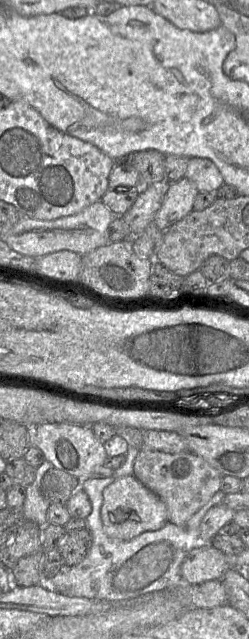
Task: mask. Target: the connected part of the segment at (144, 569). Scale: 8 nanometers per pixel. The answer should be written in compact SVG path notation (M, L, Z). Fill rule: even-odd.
M113 476L91 477L80 483L80 489L87 494L92 507L90 515L85 520L86 526L92 535L91 548L80 563L73 566L66 566L58 574L51 578L42 578L42 582L39 583L40 585L43 585L47 589L54 592L70 597L84 597L92 600L118 602L134 599L153 592L175 589L176 586L184 583L181 578L181 565L184 558L190 551L201 544L210 544L200 542L201 521L208 510L221 504L224 496L228 494L223 493L221 490L216 492L212 498L195 514L193 514L182 526L177 526L170 522L166 522L164 526L157 531L144 532L131 540L123 541L107 536L104 532L100 516L101 506L103 503L103 491L115 479L116 478Z

